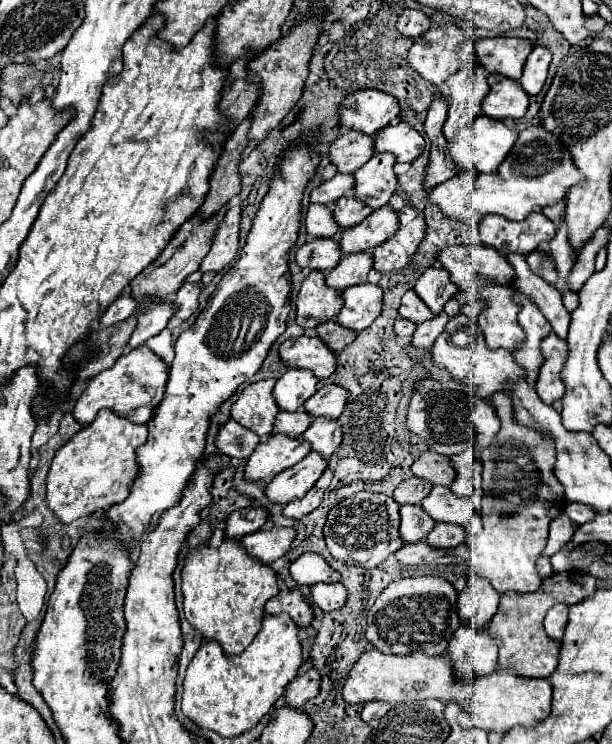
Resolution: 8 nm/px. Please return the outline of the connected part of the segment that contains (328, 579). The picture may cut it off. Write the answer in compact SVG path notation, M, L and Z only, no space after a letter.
M304 553L296 561L290 563L290 575L300 585L316 585L316 583L336 583L340 575L316 553Z

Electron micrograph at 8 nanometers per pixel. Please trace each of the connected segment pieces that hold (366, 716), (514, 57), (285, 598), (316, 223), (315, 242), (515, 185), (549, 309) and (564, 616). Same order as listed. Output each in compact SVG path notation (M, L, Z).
M374 701L374 703L366 703L364 711L362 711L362 721L370 723L372 719L380 719L388 713L390 703L382 703L382 701Z
M496 37L496 39L478 39L474 43L478 61L490 71L500 73L508 79L518 81L526 57L532 51L532 43L520 37Z
M296 589L288 591L288 593L278 593L274 599L270 599L266 603L266 613L270 613L270 615L286 613L302 629L306 629L312 623L312 619L314 619L312 607L304 601L302 593L296 591Z
M310 205L306 213L306 233L310 237L334 237L338 233L338 225L332 217L332 209L328 205Z
M312 239L296 251L296 263L310 271L330 271L338 265L342 251L334 239Z
M534 125L520 131L520 137L514 143L512 151L498 167L498 175L478 173L474 179L474 173L462 171L450 181L436 185L430 191L428 201L432 205L438 205L440 211L454 221L468 221L474 217L474 211L480 217L496 213L510 221L522 221L528 213L540 211L540 207L554 205L556 201L564 199L566 189L576 185L578 181L582 181L582 173L574 167L570 153L566 153L566 147L560 147L552 133L548 133L540 125Z
M508 253L508 263L514 267L516 277L512 281L512 287L518 289L522 295L526 295L530 301L538 305L538 309L544 313L544 317L554 327L554 333L560 339L566 339L570 313L562 303L562 297L556 287L540 279L536 273L532 273L530 265L526 263L526 257L520 253Z
M558 603L554 605L546 619L544 619L544 627L546 627L546 633L552 637L552 639L562 639L564 631L566 631L566 623L568 623L568 605L566 603Z

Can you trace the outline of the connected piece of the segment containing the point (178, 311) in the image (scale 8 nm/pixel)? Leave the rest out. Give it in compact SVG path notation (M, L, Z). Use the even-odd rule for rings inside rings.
M184 283L176 291L176 295L172 299L172 303L174 303L174 317L178 317L182 321L188 319L196 311L196 307L198 307L198 295L200 295L200 287L198 285Z

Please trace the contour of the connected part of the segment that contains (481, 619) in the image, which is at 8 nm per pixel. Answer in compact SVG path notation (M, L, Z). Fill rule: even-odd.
M470 573L466 589L458 597L460 619L478 629L484 629L498 611L498 601L500 593L486 579Z

